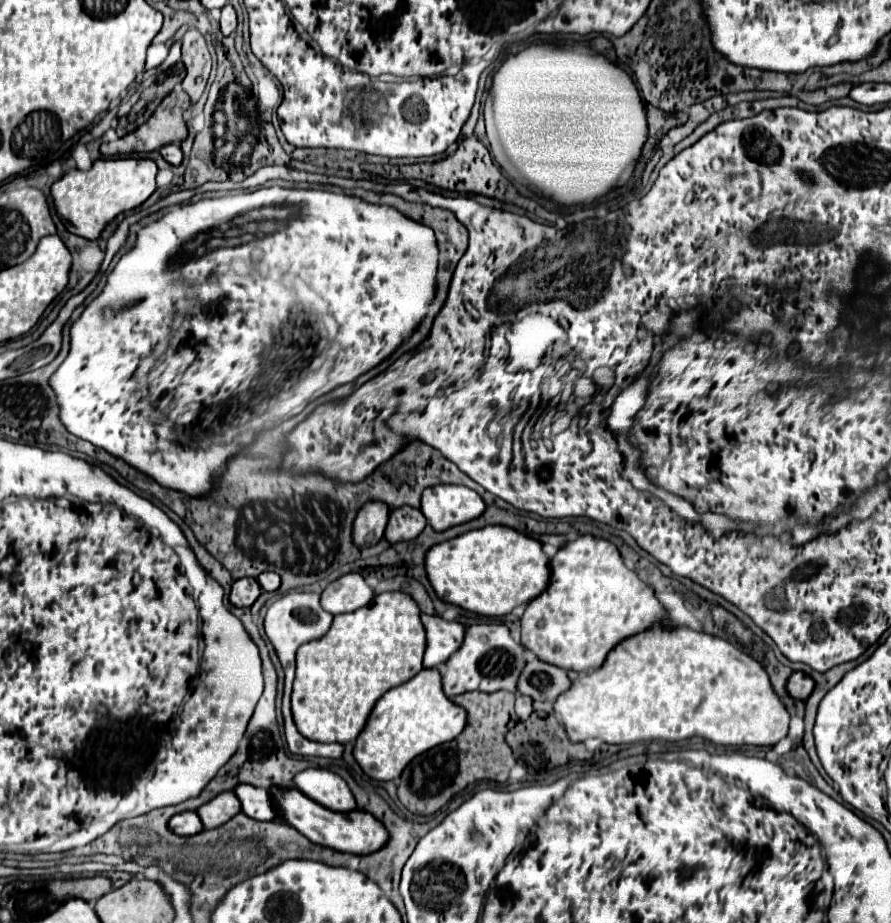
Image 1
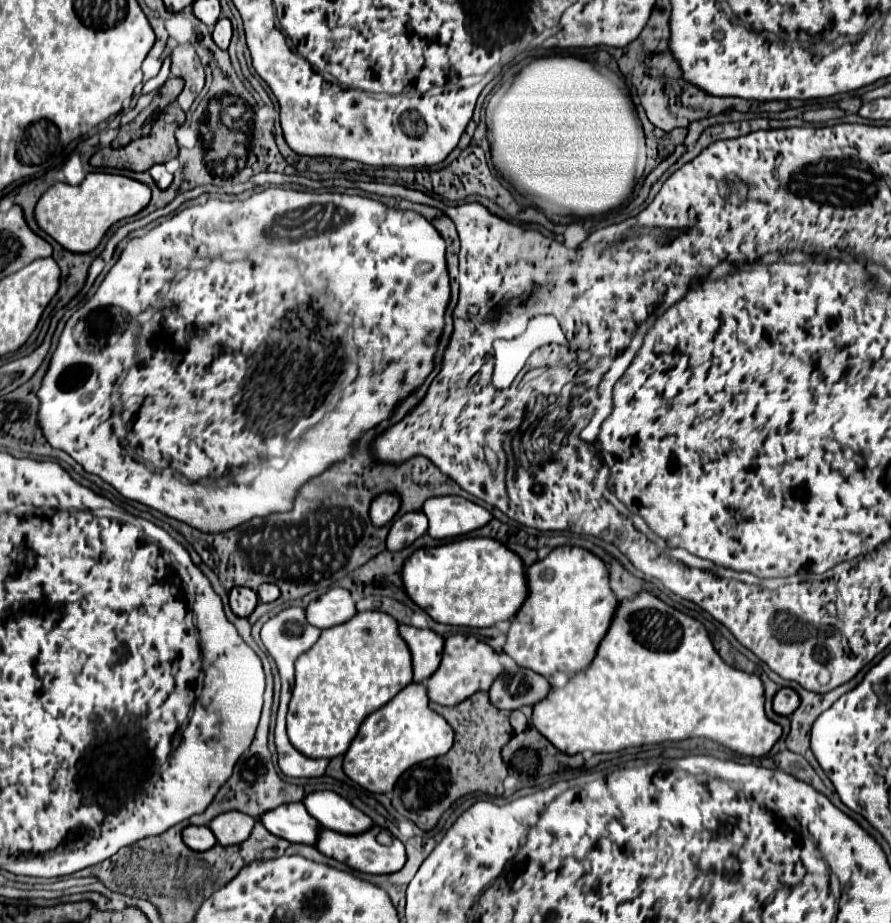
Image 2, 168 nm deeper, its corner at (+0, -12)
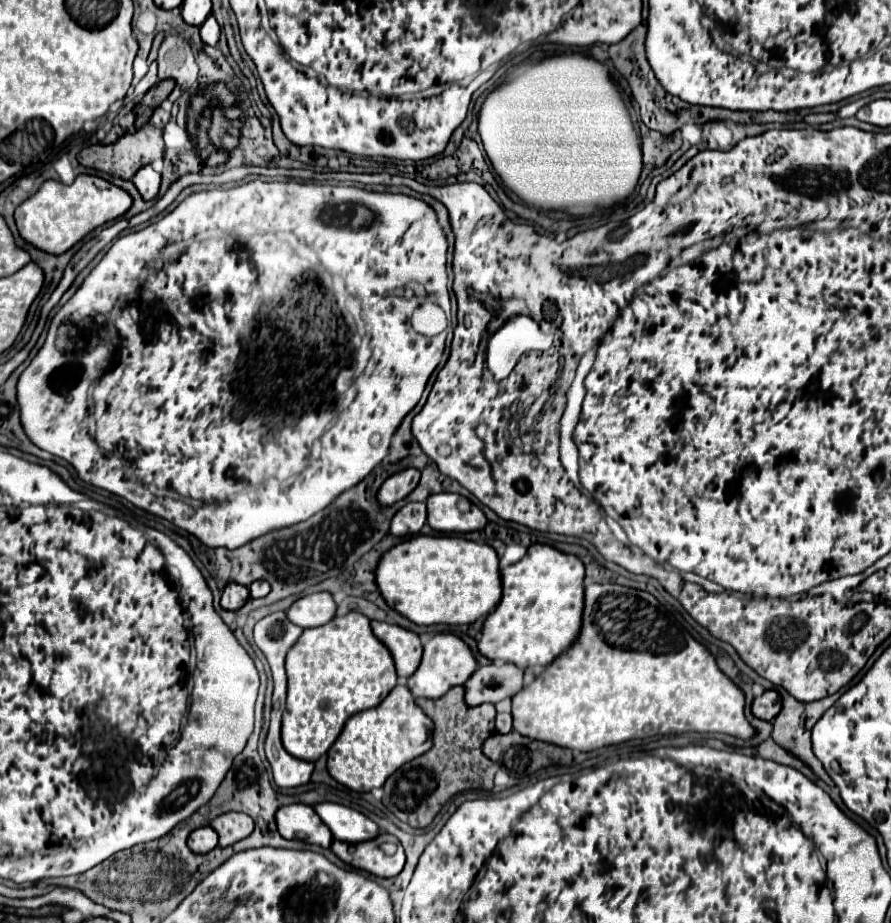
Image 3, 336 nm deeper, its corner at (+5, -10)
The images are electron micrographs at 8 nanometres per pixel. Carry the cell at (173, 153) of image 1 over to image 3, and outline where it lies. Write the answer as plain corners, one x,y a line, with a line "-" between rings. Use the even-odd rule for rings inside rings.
151,166
141,168
135,176
133,176
133,184
139,190
143,200
153,200
159,192
159,184
161,184
161,174
155,172

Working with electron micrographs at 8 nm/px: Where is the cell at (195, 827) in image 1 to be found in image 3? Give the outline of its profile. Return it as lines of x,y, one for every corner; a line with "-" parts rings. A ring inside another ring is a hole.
211,826
197,828
197,830
193,830
189,834
189,842
187,844
189,844
191,852
195,852
195,854
211,852
217,846
217,832

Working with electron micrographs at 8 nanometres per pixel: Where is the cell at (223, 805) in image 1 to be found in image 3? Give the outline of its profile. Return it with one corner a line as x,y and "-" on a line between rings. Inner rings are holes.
227,812
217,816
211,826
219,834
219,846
227,848
253,832
253,820
243,812

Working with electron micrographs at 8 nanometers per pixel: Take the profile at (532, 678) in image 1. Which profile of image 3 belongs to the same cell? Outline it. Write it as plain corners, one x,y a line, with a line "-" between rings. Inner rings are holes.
489,664
479,666
465,686
465,704
479,706
483,702
499,702
503,698
511,698
515,690
521,690
523,670
515,664

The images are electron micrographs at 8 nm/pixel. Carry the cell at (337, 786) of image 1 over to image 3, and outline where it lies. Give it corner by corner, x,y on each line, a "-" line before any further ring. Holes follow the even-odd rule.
333,802
315,804
313,808
319,814
319,818
329,826
335,840
357,844
357,842
373,840
379,834
379,826
353,808

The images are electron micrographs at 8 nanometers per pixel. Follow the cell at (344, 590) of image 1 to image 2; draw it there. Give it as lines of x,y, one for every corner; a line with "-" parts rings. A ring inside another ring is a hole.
332,588
306,608
306,618
316,628
330,628
348,622
358,614
356,602
346,588

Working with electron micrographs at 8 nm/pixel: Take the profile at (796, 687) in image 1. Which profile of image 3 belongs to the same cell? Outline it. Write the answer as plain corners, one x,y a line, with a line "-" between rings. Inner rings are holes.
767,690
761,696
757,696
751,704
751,712
759,720
773,720
781,710
781,700
775,690

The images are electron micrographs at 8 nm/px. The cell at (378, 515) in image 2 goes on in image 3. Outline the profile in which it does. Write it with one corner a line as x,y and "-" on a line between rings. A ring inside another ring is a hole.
405,468
393,476
389,476
389,480
381,486
379,490
379,502
389,506
389,504
395,504
397,500
403,500
409,492
413,492
419,484
419,478
421,478
421,472
417,468

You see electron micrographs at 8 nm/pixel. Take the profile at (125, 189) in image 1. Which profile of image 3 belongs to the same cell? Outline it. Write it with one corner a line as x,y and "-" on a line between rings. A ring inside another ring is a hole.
81,174
71,186
65,186
57,180
47,180
33,196
17,206
15,224
27,244
47,254
63,254
97,226
123,216
131,208
131,202
133,200
125,190
99,176

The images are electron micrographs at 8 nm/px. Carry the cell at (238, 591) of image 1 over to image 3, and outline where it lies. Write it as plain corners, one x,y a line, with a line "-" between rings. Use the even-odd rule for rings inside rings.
227,584
221,596
221,606
225,610
239,610
249,600
249,590
241,584

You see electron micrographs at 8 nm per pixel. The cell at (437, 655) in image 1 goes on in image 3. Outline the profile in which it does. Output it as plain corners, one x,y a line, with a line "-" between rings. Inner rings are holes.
371,620
371,632
391,652
395,660
399,684
405,684
405,678
409,678
409,674
413,674
413,670
417,668
417,662
421,662
419,636
401,626
391,626
387,622
377,622
377,620

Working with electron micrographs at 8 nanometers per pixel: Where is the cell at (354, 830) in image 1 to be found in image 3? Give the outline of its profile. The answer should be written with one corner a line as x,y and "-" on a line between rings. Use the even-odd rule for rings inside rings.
379,834
375,840
369,842
361,842
361,844
351,844
351,842
341,842
341,840
333,840
331,850
347,864
351,864
353,868
365,870
373,876
397,876
403,870
405,864
405,854
403,858
391,858
381,850
381,844
385,842
393,842
399,844
399,840
391,834

